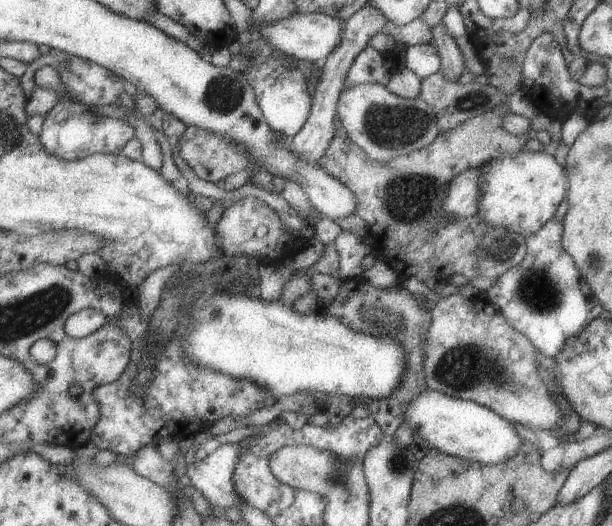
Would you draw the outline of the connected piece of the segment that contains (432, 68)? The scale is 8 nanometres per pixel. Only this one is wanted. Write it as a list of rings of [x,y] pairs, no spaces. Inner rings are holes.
[[[433,41],[429,44],[410,46],[405,49],[404,54],[404,66],[420,79],[439,73],[442,69],[441,59]]]

